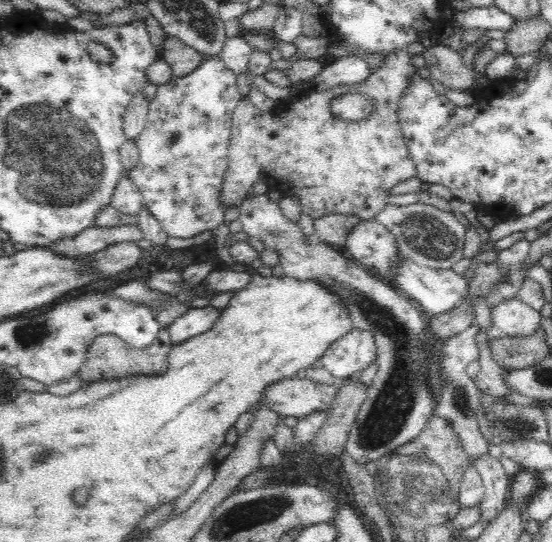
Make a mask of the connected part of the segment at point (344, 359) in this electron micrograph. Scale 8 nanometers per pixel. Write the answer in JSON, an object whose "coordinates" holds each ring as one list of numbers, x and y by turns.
{"coordinates":[[353,328,320,357,319,363,339,379,355,376,376,359,376,339,374,333]]}

